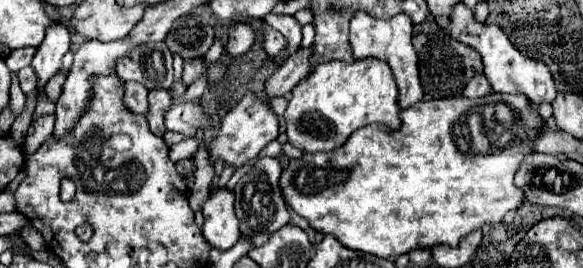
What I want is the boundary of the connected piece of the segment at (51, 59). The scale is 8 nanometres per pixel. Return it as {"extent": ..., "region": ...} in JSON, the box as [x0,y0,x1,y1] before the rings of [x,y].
{"extent":[32,23,70,89],"region":[[[54,23],[46,27],[46,35],[38,47],[38,53],[32,61],[32,67],[38,75],[38,89],[48,83],[56,71],[60,71],[62,55],[70,49],[70,31],[62,23]]]}

